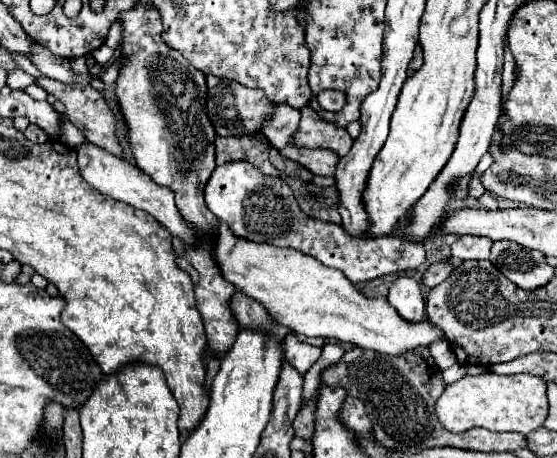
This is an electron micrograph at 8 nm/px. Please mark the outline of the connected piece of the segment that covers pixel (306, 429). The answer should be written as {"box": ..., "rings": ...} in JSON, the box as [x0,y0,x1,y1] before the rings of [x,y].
{"box":[294,397,316,439],"rings":[[[316,397],[310,403],[304,403],[294,419],[294,433],[302,439],[312,439],[314,433],[314,409],[316,409]]]}

